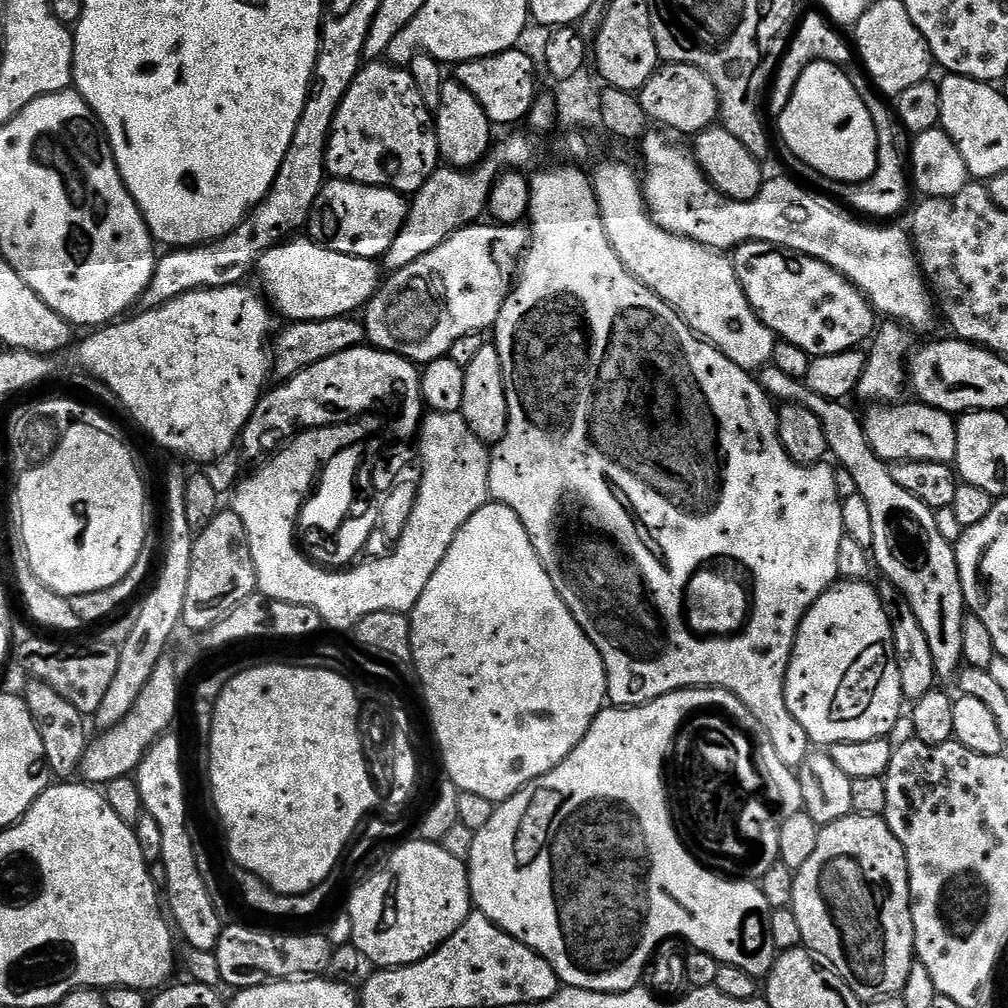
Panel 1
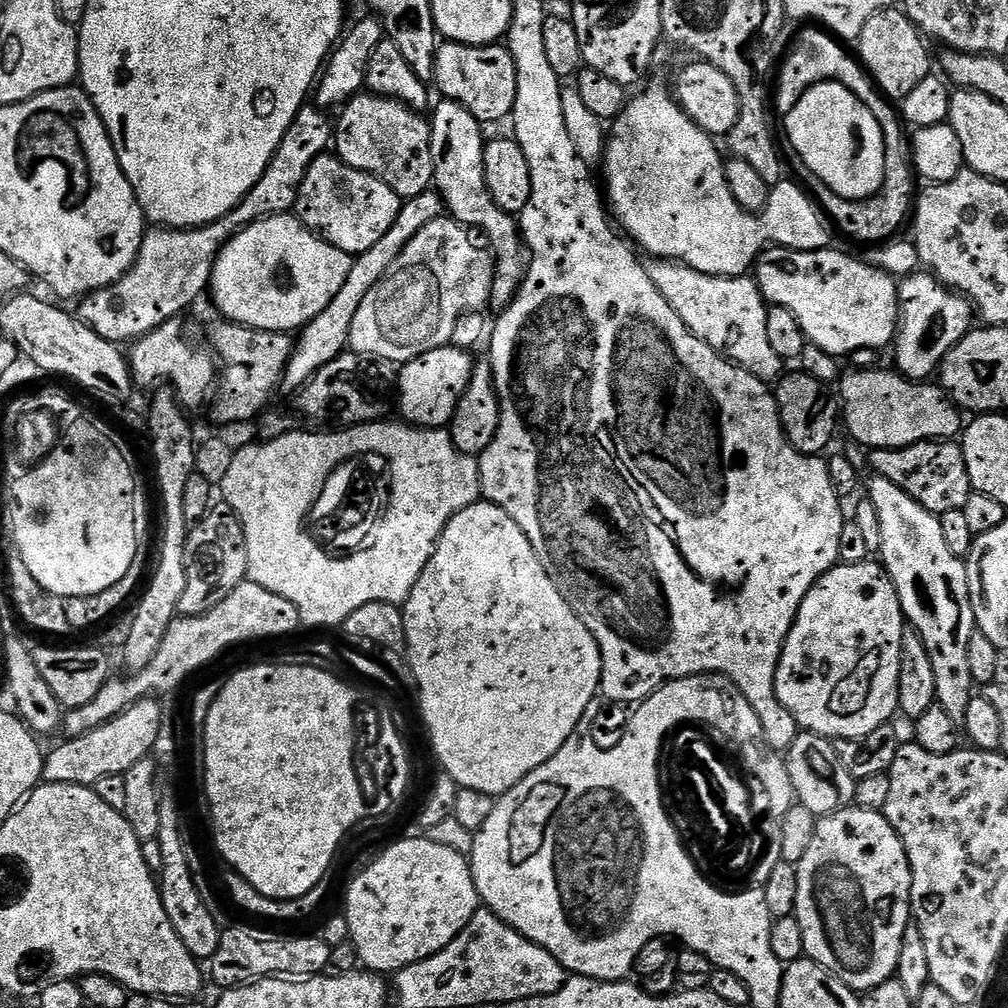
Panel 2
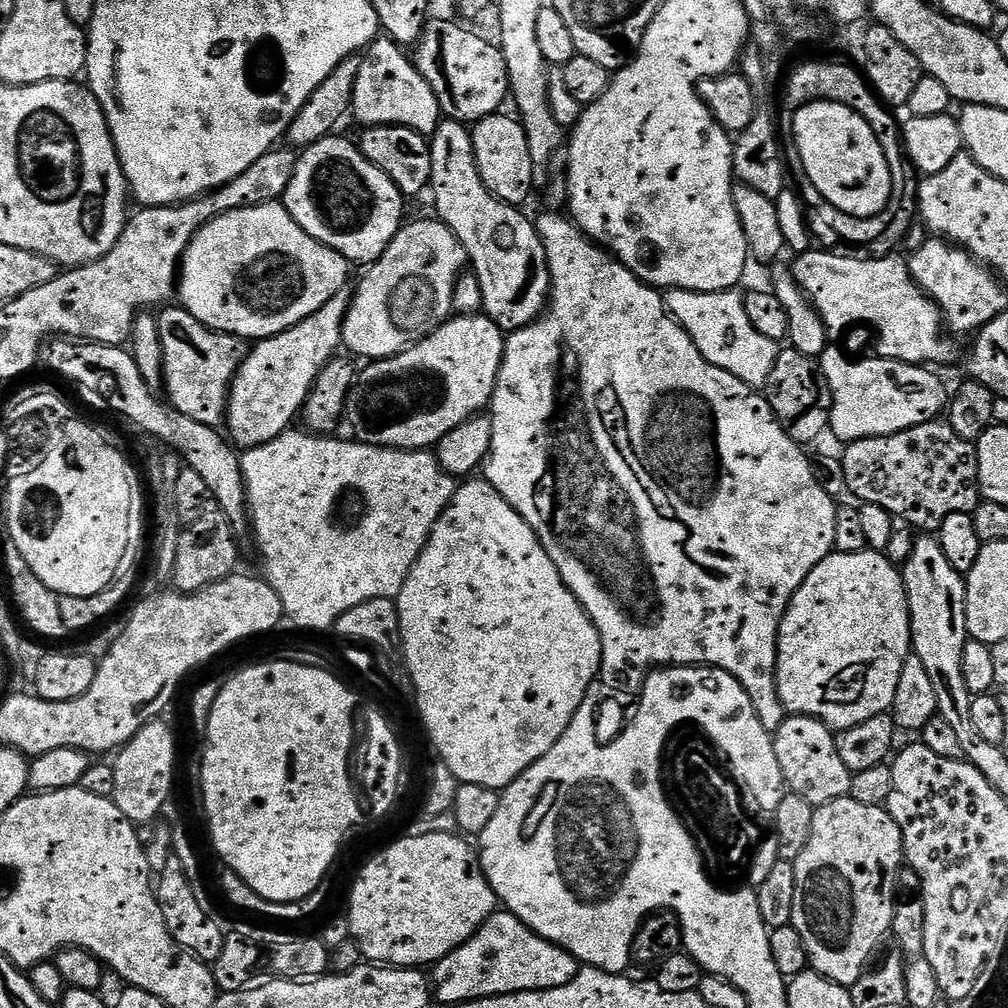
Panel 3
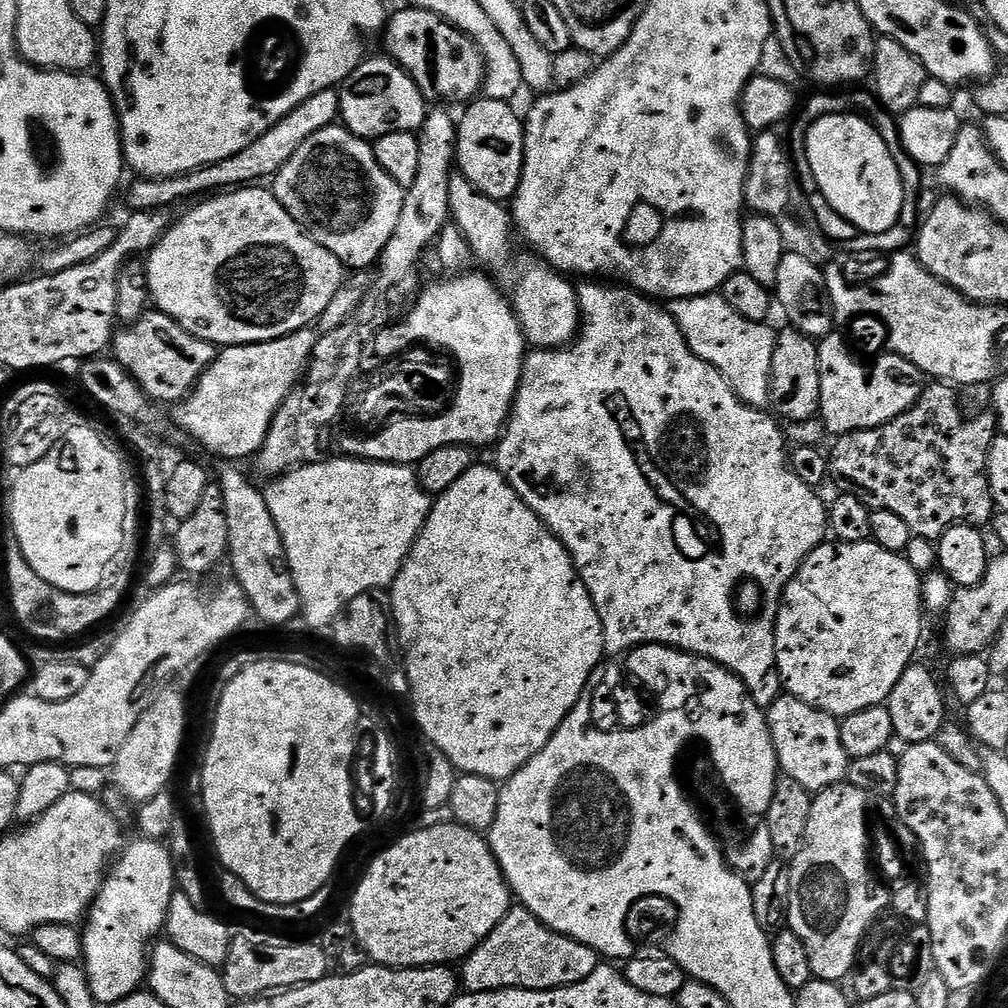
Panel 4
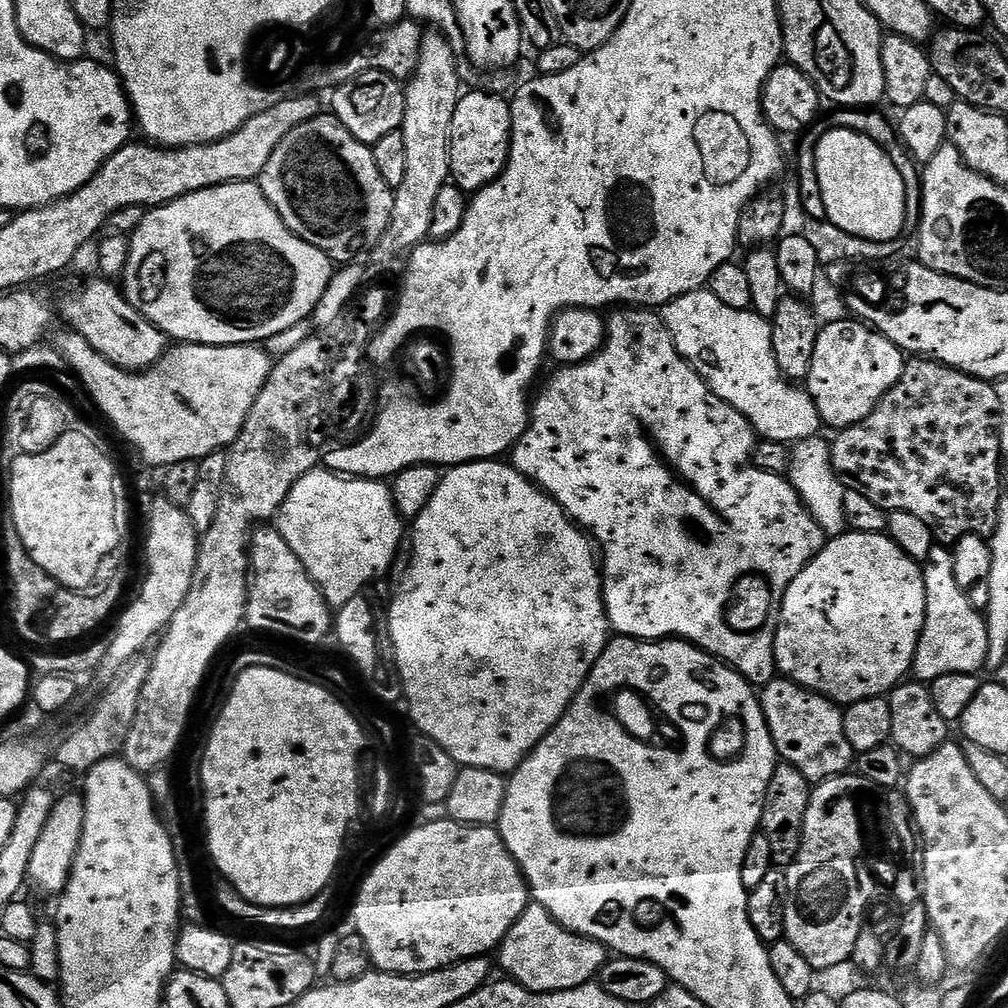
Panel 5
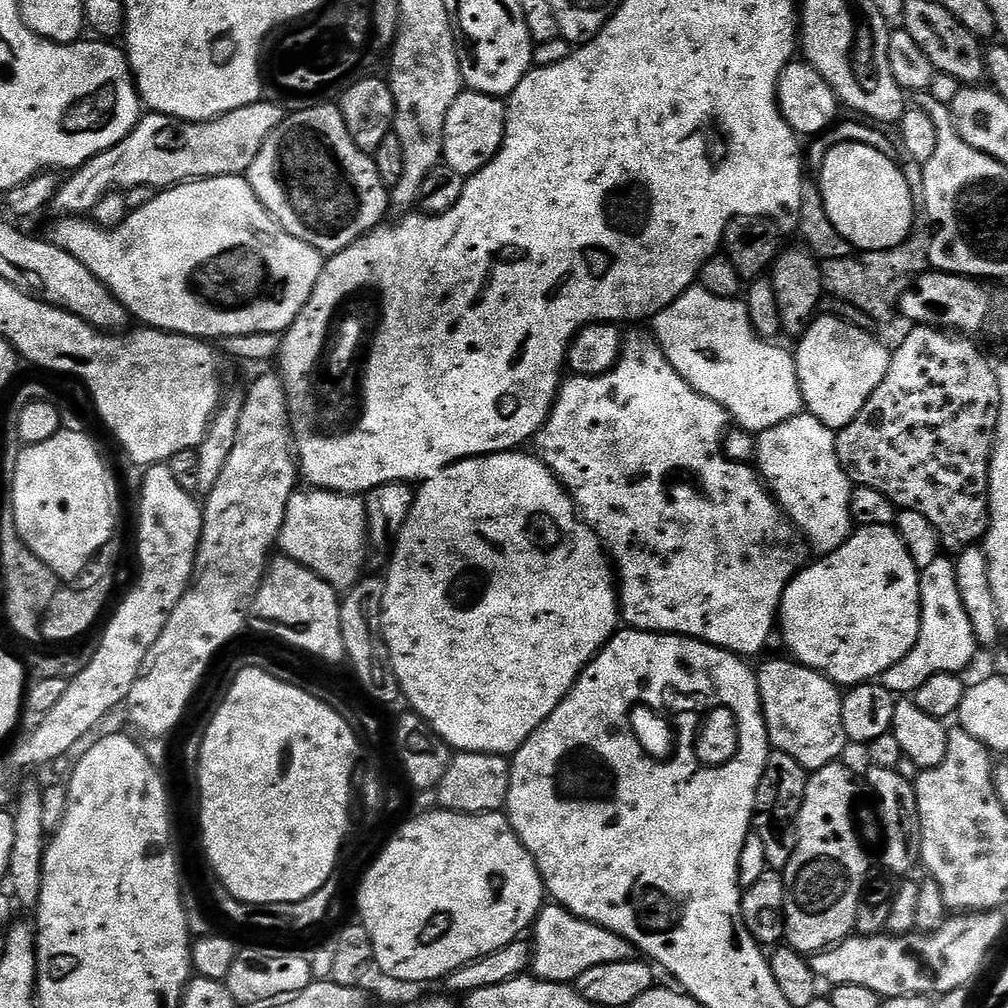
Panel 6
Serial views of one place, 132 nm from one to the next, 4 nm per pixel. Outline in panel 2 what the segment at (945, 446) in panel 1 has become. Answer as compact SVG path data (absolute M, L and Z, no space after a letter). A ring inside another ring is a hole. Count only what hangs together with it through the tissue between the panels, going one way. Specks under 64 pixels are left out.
M868 368L865 372L845 371L838 387L843 427L848 427L849 434L856 439L853 441L865 450L905 448L914 442L950 440L961 435L961 409L935 383L907 380L895 370L879 372Z

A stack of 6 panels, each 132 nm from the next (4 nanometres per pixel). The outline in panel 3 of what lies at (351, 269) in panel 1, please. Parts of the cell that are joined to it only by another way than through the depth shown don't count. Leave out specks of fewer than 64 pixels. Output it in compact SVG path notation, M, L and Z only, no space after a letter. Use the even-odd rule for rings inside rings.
M283 203L250 204L230 210L196 231L180 261L178 300L207 328L239 336L248 342L259 342L285 332L322 310L322 306L349 283L348 268L350 261L306 234Z

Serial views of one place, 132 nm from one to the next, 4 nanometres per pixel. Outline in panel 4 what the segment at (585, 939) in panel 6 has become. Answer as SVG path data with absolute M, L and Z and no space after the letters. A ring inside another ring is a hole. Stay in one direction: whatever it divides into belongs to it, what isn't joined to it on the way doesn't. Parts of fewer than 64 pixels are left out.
M513 906L492 933L464 957L458 968L458 979L465 993L497 992L507 988L545 992L574 986L590 978L601 964L601 957L590 946L546 927L528 908Z

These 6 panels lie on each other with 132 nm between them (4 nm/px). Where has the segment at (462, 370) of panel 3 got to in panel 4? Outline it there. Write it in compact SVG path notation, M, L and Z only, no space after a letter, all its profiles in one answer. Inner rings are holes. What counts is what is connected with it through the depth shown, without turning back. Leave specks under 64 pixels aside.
M472 270L444 279L448 280L424 288L415 297L416 305L409 310L404 324L408 327L405 328L407 335L438 336L460 356L460 364L464 364L460 404L456 404L452 416L444 416L444 420L432 420L432 424L396 424L396 428L365 435L365 440L352 440L344 448L345 457L415 466L426 454L442 450L442 446L462 444L479 450L483 444L492 446L500 439L524 369L524 335L505 293L503 296L487 275Z

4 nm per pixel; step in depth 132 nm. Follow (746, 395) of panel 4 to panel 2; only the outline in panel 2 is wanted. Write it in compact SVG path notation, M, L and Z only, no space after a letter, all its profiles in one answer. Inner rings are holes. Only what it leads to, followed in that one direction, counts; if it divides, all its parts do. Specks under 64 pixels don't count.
M653 259L651 263L647 265L647 270L654 286L658 286L662 298L670 302L678 318L682 318L684 325L699 340L759 380L779 381L786 364L778 358L778 354L774 354L768 341L766 314L769 305L751 275L711 276L675 260Z

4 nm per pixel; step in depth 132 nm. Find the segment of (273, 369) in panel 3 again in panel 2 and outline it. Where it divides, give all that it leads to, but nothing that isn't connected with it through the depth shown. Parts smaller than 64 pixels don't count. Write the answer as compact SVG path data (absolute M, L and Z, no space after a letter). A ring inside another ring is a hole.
M435 190L407 197L401 203L398 218L394 218L394 226L390 226L390 230L386 230L386 234L382 234L382 238L378 238L378 242L374 242L370 250L359 253L353 259L350 274L345 284L342 285L342 290L334 294L334 302L330 302L330 306L326 306L322 314L318 314L310 323L305 324L299 333L300 340L298 336L292 349L288 368L284 372L282 384L285 389L287 387L292 388L291 390L303 388L319 368L326 366L334 358L345 355L349 347L348 335L351 323L358 313L358 308L362 305L362 300L366 298L370 290L374 289L375 284L382 278L382 274L390 270L390 262L394 262L394 258L398 258L398 254L406 250L406 242L410 242L410 238L414 238L414 234L418 234L418 230L422 230L426 222L438 219L439 216L445 215L445 212L444 199Z

